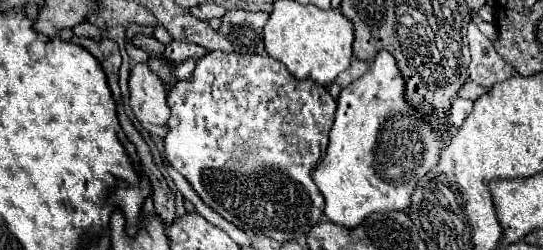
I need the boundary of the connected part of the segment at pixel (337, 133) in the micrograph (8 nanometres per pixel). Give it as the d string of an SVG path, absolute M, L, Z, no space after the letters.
M380 50L368 72L340 92L326 156L312 172L312 178L326 200L324 214L330 222L346 228L356 228L366 216L374 212L406 210L410 206L410 194L414 192L418 180L438 164L440 152L444 148L440 130L424 120L412 104L408 104L404 96L404 86L406 84L400 70L396 68L392 54Z

